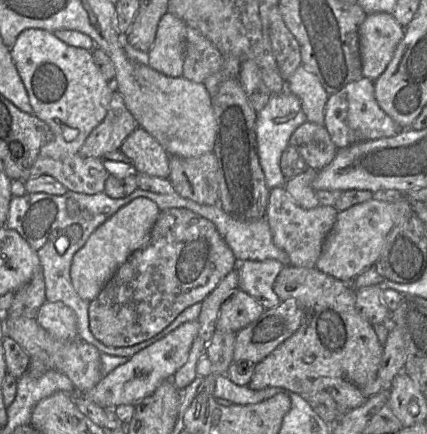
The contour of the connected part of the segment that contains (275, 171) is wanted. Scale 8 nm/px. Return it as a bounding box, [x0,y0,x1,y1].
[256,90,306,189]

